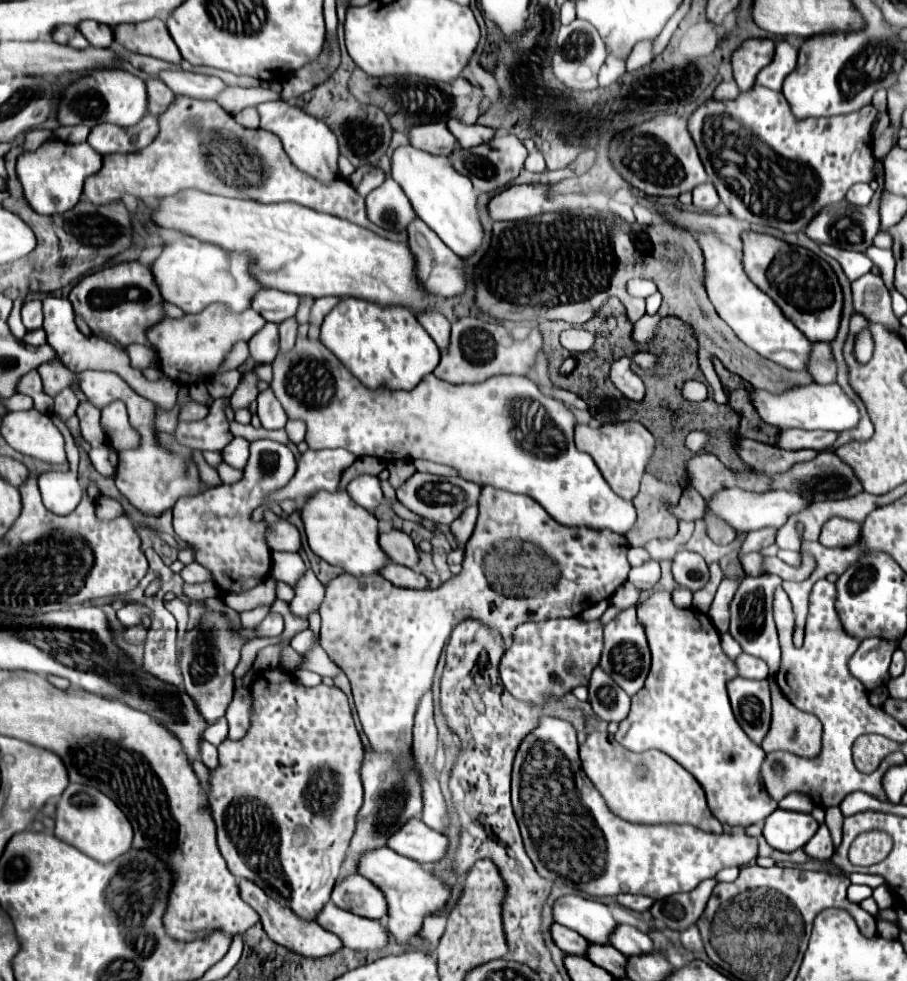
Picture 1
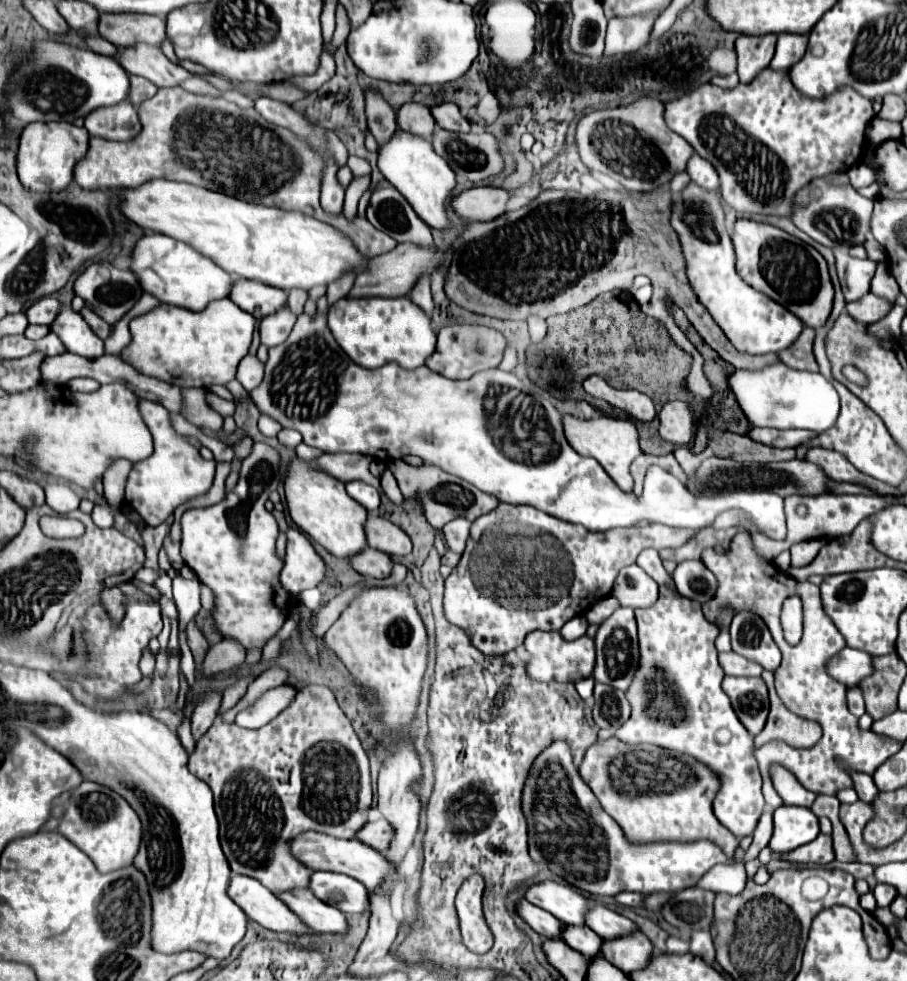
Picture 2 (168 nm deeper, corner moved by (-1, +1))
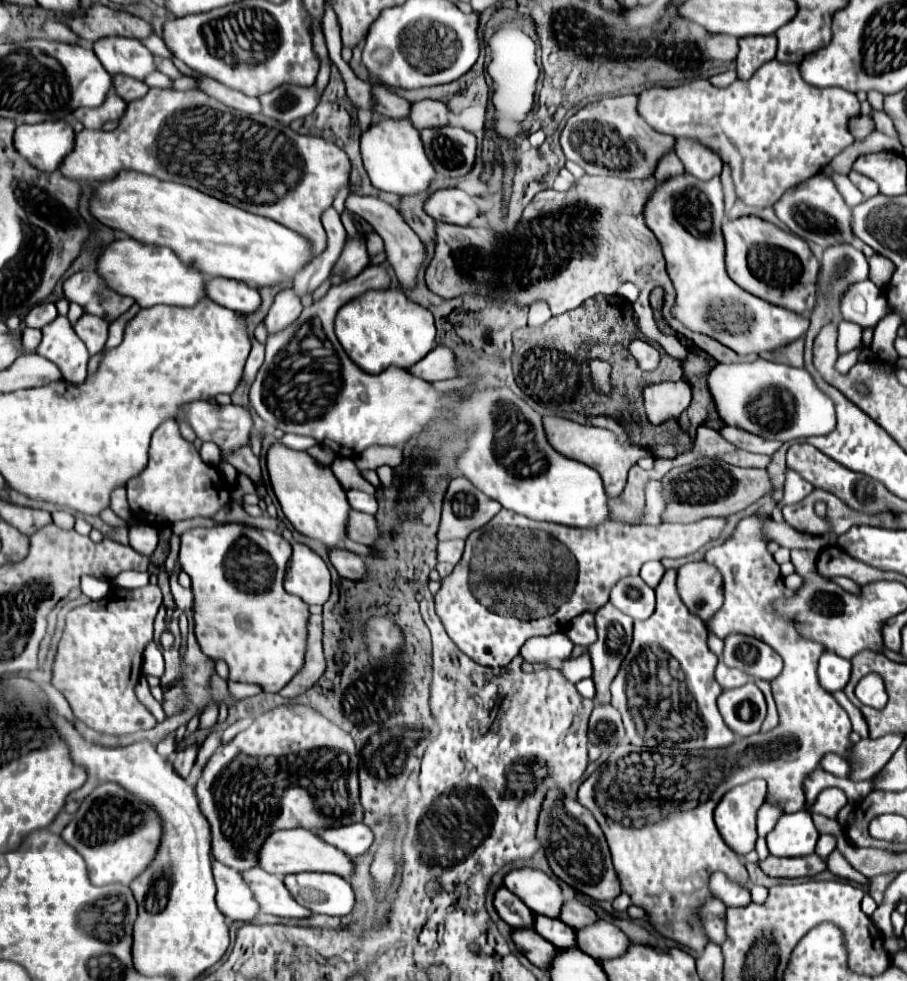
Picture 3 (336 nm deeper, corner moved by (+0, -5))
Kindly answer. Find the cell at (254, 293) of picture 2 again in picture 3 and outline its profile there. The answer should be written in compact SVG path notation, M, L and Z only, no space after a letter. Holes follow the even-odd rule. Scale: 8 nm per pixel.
M212 278L206 286L208 298L216 304L230 308L240 314L252 314L260 308L262 298L256 288L250 288L244 282L238 280L226 280L226 278Z

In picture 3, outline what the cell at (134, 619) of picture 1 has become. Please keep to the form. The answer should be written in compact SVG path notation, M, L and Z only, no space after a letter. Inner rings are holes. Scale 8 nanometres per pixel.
M156 584L138 588L138 590L124 590L124 588L114 586L102 600L88 602L68 612L66 628L58 644L58 654L52 668L52 684L66 696L66 700L72 706L74 716L86 722L90 728L98 732L106 732L106 734L130 734L130 732L154 728L156 718L136 698L134 688L142 674L144 646L152 638L148 628L154 626L154 618L158 614L160 604L162 604L162 592Z

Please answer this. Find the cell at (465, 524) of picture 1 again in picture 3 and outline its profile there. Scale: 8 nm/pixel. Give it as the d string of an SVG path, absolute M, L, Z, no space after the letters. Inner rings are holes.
M446 540L438 544L438 560L458 564L464 552L464 540Z

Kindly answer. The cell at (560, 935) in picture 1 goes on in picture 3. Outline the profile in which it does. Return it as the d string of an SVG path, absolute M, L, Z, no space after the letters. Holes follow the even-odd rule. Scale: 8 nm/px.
M500 888L496 892L496 898L494 898L494 906L500 914L500 918L504 922L508 922L514 930L518 928L532 928L532 920L536 918L532 910L528 910L528 906L524 906L516 894L508 892L508 888Z

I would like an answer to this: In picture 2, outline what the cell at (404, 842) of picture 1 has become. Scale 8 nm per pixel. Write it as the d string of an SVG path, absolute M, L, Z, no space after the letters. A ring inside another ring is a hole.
M381 818L377 822L367 822L359 832L357 832L357 840L361 840L363 844L385 852L389 848L389 838L393 836L393 828Z

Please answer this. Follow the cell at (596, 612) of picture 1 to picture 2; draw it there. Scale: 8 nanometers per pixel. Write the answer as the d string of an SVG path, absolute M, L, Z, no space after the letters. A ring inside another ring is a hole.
M577 616L577 618L571 618L571 620L559 630L559 634L561 634L563 640L571 642L571 640L581 638L581 636L587 632L587 626L589 626L587 620L585 620L583 616Z

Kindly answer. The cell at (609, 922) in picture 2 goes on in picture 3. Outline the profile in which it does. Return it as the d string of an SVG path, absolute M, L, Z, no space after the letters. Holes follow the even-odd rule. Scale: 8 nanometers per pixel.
M568 900L564 904L564 910L560 914L560 920L564 924L568 924L570 928L574 930L580 930L580 928L586 928L588 924L594 924L600 916L586 904L582 904L580 900Z

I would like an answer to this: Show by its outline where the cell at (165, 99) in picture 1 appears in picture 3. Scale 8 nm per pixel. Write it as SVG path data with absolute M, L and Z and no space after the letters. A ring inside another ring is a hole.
M114 76L114 90L122 100L132 102L132 100L142 98L144 92L148 92L150 88L144 82L128 78L128 76Z

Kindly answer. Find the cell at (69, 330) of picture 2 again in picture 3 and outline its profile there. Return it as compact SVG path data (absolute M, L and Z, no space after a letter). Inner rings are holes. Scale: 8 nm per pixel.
M82 314L80 320L74 324L74 332L78 334L78 338L86 344L90 356L98 354L108 338L108 322L92 316L92 314Z

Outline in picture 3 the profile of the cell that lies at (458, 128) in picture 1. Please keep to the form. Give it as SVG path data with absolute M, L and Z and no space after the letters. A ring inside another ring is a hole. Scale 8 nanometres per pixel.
M420 100L420 102L412 104L410 122L418 130L424 130L424 128L442 128L442 126L450 124L448 114L450 114L450 110L448 110L446 104L436 102L436 100Z

